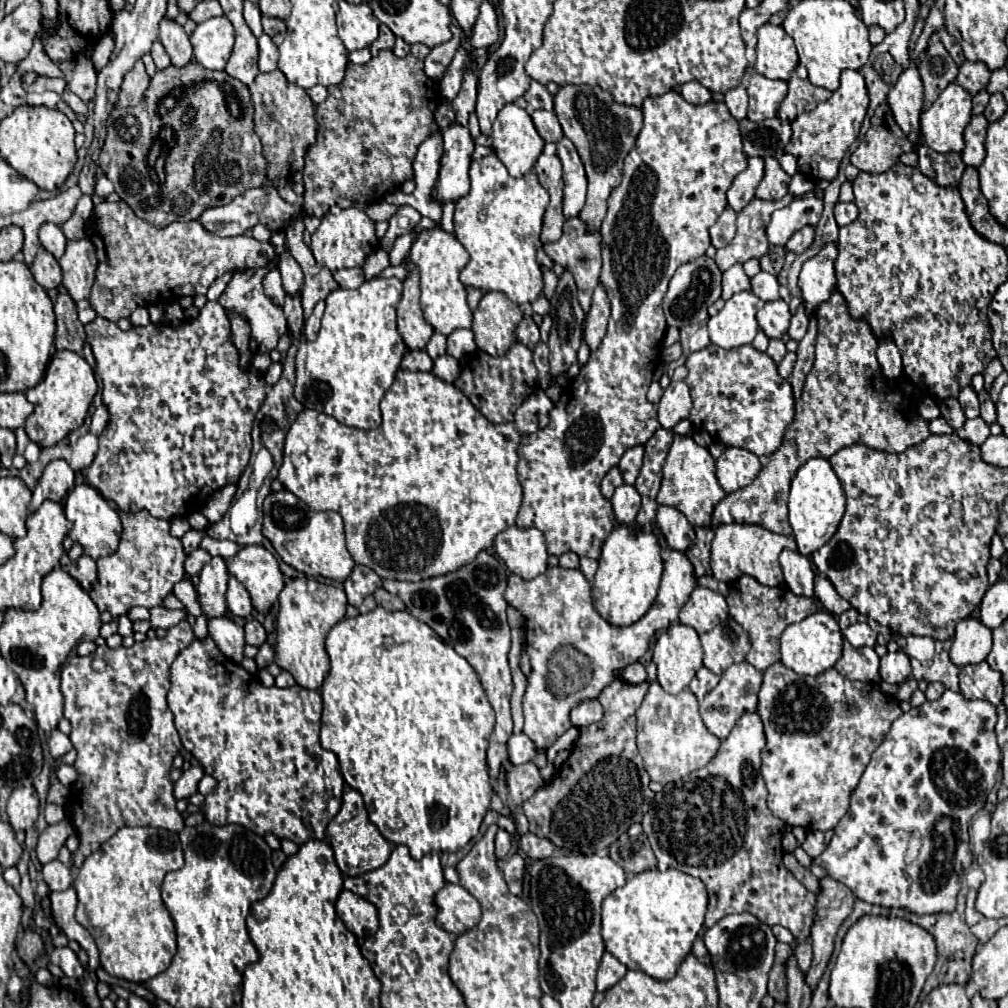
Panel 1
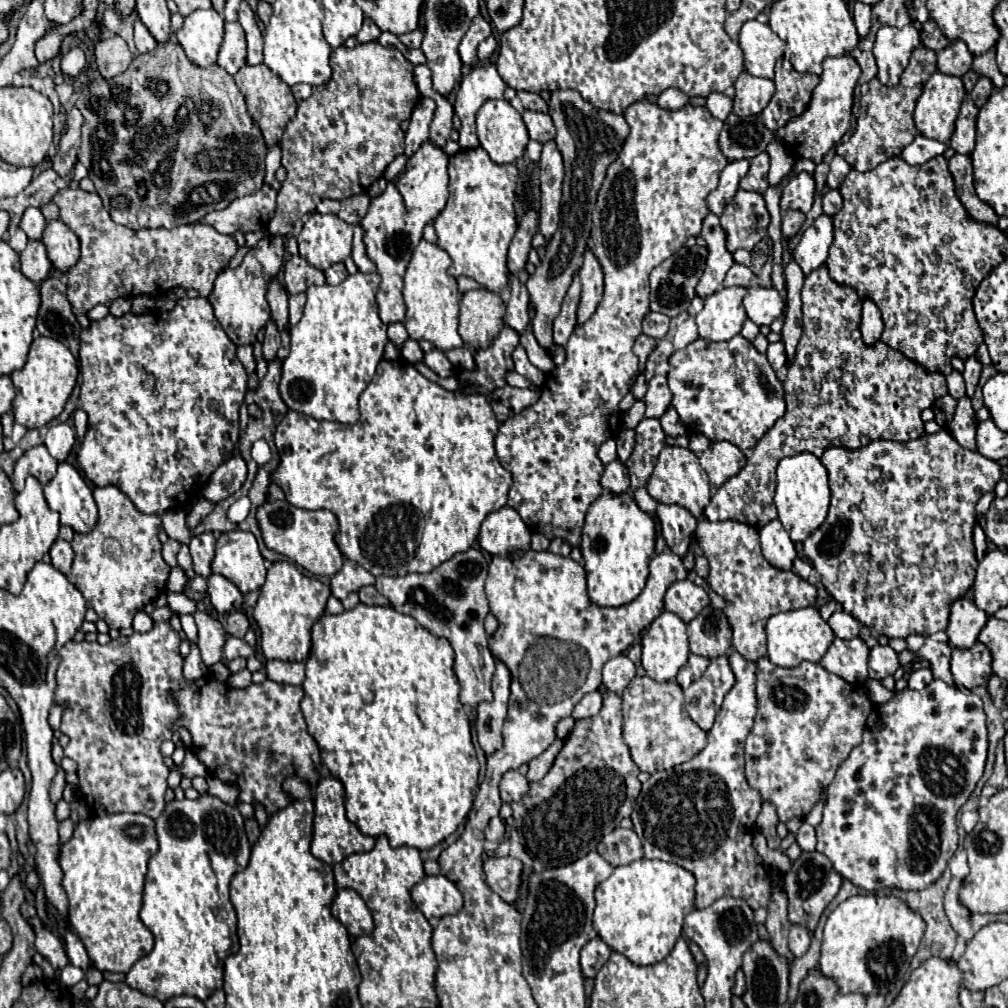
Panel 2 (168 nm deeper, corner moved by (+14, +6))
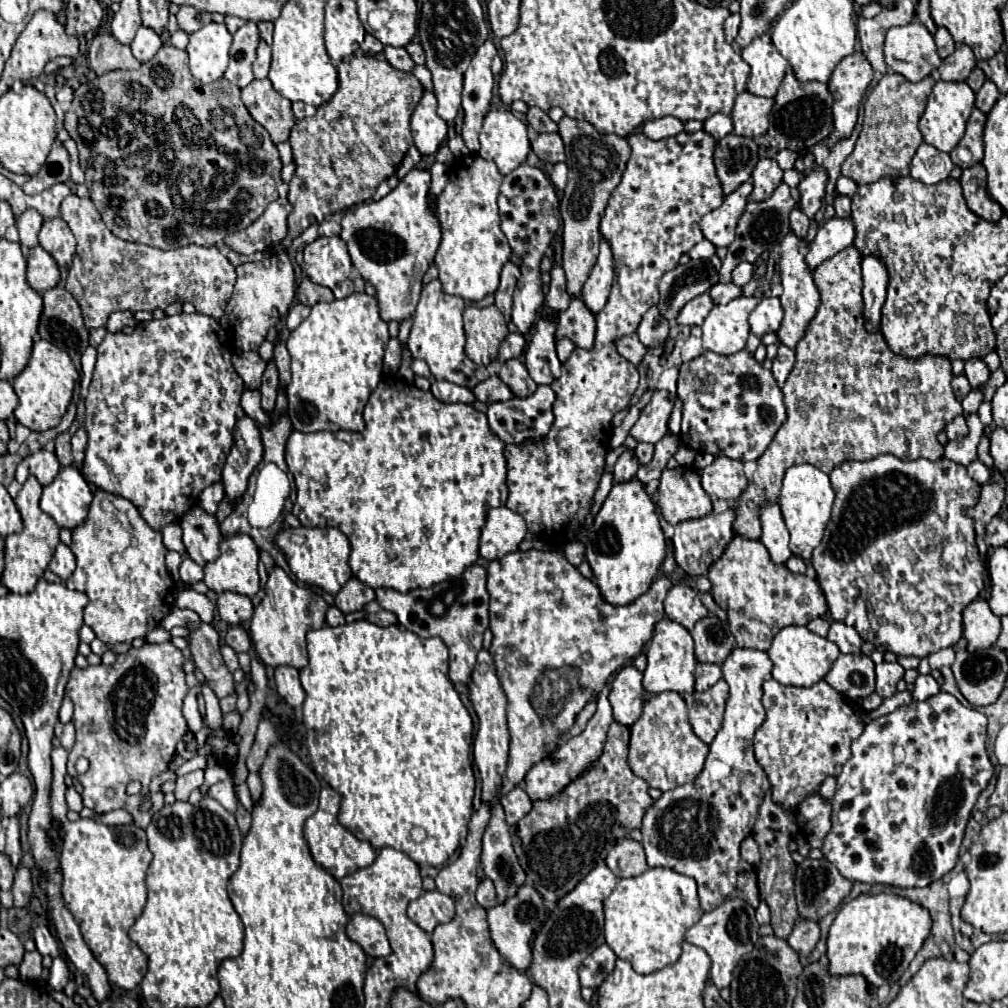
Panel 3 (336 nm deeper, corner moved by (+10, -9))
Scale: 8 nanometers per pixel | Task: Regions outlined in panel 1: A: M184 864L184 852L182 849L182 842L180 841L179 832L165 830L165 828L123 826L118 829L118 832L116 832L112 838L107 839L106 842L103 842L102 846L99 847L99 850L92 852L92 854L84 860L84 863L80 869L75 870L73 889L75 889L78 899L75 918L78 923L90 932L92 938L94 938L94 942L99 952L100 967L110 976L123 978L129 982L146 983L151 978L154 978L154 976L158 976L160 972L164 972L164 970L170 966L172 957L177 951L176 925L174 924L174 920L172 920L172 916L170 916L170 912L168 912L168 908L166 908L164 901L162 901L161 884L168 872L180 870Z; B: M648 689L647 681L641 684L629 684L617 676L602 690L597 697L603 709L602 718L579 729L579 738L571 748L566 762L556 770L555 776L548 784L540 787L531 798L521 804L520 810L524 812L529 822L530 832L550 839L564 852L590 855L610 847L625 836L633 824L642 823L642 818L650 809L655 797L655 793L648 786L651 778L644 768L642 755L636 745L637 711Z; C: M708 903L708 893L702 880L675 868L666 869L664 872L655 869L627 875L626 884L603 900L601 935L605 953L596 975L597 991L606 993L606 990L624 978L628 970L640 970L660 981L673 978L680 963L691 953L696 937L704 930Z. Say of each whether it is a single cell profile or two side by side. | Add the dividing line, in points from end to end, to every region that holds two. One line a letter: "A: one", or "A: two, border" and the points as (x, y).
A: one
B: one
C: two, border (605, 951), (615, 956), (628, 969)

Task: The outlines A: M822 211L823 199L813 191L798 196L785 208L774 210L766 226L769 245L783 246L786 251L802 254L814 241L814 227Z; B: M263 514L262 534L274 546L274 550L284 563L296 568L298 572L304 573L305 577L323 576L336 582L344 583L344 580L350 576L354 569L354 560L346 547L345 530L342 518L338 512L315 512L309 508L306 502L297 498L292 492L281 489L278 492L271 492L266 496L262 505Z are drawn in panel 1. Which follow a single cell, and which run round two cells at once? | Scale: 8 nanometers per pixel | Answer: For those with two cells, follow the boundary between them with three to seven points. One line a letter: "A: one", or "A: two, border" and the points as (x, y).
A: two, border (813, 227), (811, 225), (804, 225), (798, 229), (787, 240), (785, 246)
B: one

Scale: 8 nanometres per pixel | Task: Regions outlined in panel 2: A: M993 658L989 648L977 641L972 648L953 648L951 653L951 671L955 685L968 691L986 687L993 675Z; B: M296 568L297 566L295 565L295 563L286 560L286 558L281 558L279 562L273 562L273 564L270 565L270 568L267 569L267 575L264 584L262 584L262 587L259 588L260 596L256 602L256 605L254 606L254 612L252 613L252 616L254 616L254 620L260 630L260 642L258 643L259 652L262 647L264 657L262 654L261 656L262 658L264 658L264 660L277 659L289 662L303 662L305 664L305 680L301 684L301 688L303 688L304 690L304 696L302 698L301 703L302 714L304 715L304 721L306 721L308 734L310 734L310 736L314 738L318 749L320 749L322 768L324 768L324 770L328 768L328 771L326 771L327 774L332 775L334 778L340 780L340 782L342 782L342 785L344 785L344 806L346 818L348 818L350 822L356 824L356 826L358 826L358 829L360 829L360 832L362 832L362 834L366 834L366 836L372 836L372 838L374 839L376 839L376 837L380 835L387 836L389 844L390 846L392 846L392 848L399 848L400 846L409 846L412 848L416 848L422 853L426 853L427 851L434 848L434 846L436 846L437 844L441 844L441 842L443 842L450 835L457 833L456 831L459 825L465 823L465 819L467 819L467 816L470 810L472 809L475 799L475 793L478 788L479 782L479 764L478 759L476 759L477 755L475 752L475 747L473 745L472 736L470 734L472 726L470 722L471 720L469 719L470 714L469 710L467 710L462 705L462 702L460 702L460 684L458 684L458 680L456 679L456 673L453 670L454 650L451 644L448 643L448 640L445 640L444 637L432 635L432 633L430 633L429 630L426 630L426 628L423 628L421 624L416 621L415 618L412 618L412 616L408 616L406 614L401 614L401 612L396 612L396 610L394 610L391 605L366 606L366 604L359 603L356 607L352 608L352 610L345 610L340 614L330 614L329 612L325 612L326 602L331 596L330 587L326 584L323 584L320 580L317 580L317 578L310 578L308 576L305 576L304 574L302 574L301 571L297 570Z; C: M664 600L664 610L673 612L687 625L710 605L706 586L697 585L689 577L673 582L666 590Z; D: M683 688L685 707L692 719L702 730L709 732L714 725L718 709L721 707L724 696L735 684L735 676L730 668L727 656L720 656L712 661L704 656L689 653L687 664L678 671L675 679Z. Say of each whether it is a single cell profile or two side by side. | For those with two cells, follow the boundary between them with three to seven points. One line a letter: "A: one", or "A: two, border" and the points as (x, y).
A: one
B: two, border (325, 612), (311, 626), (310, 648), (304, 662)
C: one
D: two, border (711, 661), (699, 677), (683, 689)

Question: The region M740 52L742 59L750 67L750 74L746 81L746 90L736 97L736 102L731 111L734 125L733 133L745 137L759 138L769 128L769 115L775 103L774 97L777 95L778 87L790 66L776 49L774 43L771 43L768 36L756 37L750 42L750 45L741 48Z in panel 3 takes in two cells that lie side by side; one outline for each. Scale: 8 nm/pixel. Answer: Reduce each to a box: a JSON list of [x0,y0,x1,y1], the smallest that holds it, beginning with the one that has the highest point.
[[740,37,790,98],[731,90,774,138]]

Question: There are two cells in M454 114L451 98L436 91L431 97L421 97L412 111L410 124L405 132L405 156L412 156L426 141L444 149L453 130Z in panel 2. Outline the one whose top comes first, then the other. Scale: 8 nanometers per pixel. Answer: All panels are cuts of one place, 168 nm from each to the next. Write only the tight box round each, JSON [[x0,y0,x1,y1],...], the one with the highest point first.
[[428,92,455,148],[405,97,436,156]]

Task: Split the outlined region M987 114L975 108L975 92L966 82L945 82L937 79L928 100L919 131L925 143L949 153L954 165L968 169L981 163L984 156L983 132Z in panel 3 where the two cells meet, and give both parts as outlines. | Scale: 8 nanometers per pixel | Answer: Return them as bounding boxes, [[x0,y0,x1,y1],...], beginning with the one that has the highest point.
[[919,79,975,153],[949,108,987,169]]

